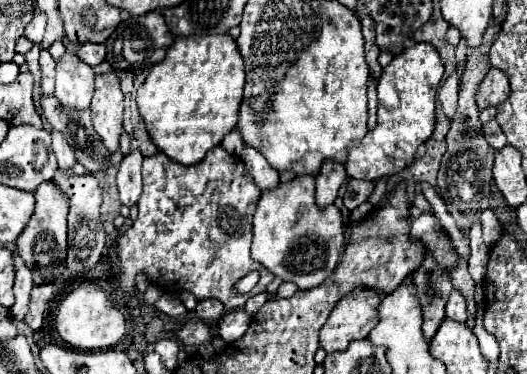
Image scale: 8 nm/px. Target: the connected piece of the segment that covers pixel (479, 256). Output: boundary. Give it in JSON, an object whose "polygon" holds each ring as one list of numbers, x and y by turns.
{"polygon":[[477,219,475,225,471,227,469,233,471,239,471,257,469,257,469,273,473,277,473,281,481,283,485,277,485,267,489,261,489,249,485,247,483,239,481,239,481,221]]}

